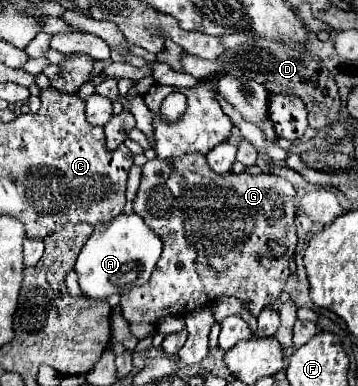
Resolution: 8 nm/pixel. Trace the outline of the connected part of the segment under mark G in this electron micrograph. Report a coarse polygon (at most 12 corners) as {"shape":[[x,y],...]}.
{"shape":[[148,160],[134,212],[162,240],[128,324],[220,296],[254,316],[296,250],[296,190]]}

